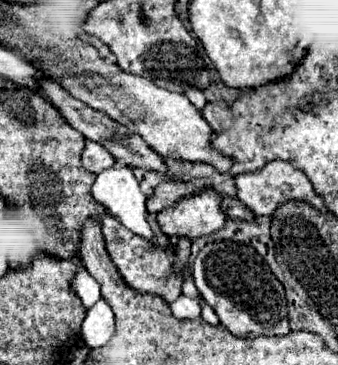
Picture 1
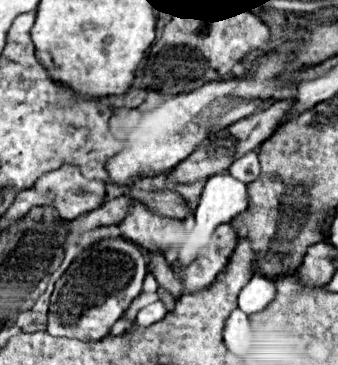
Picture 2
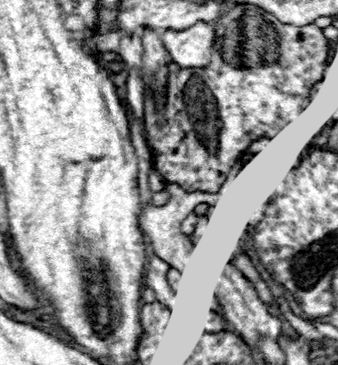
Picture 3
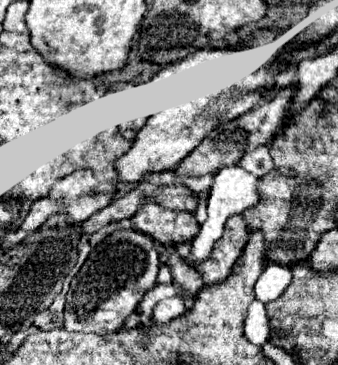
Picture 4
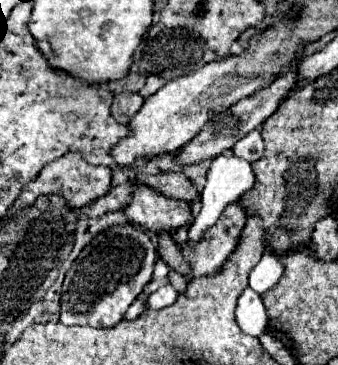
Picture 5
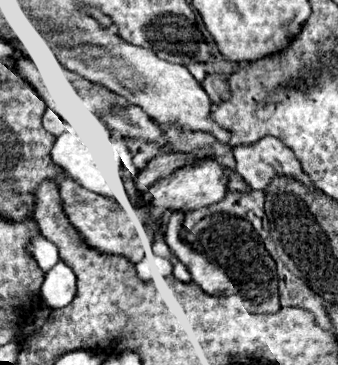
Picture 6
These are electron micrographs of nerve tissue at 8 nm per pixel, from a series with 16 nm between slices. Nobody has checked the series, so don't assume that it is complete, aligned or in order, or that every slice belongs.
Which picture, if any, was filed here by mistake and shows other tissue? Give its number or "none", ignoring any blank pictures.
3

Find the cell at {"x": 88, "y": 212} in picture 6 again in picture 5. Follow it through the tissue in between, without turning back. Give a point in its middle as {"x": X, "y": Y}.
{"x": 211, "y": 254}

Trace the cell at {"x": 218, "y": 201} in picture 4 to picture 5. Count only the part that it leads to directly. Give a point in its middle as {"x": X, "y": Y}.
{"x": 230, "y": 177}

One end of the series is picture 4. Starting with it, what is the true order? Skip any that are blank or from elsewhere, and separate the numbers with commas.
4, 2, 5, 1, 6

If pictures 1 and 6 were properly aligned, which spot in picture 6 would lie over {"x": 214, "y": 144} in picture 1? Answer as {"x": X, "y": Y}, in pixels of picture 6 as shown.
{"x": 214, "y": 116}

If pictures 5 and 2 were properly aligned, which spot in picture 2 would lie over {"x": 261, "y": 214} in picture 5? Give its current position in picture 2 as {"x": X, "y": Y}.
{"x": 253, "y": 235}

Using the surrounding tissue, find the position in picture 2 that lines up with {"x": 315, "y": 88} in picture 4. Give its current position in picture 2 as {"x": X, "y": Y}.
{"x": 310, "y": 104}

